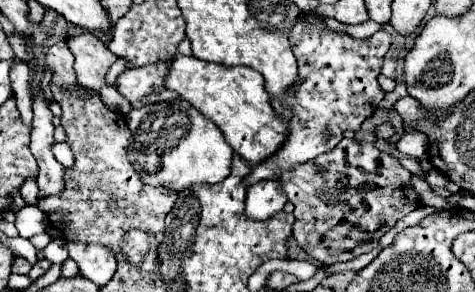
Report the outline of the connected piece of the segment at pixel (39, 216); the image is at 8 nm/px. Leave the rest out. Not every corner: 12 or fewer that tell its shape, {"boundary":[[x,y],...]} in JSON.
{"boundary":[[36,205],[16,213],[20,237],[30,239],[44,233],[48,217]]}

